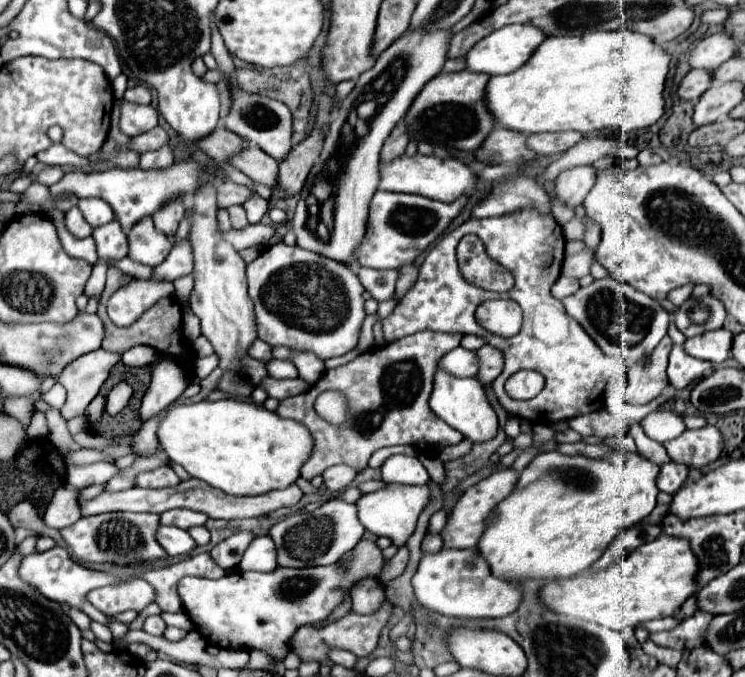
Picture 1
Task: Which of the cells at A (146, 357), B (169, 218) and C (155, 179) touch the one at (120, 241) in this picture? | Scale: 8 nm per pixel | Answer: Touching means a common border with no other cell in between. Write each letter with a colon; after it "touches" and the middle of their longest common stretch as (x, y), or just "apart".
A: apart
B: apart
C: touches (120, 225)

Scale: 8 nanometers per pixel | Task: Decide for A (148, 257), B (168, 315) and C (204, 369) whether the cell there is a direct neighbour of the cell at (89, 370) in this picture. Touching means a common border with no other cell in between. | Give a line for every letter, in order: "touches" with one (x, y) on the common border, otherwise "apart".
A: apart
B: touches (111, 351)
C: apart

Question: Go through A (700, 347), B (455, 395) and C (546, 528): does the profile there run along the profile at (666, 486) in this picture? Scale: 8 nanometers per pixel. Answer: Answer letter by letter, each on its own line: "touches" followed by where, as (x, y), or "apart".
A: apart
B: apart
C: touches (656, 477)

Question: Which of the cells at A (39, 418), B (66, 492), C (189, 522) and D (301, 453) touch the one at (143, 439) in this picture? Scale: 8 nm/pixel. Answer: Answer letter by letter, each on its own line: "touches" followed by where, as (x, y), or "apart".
A: apart
B: apart
C: apart
D: touches (159, 424)

